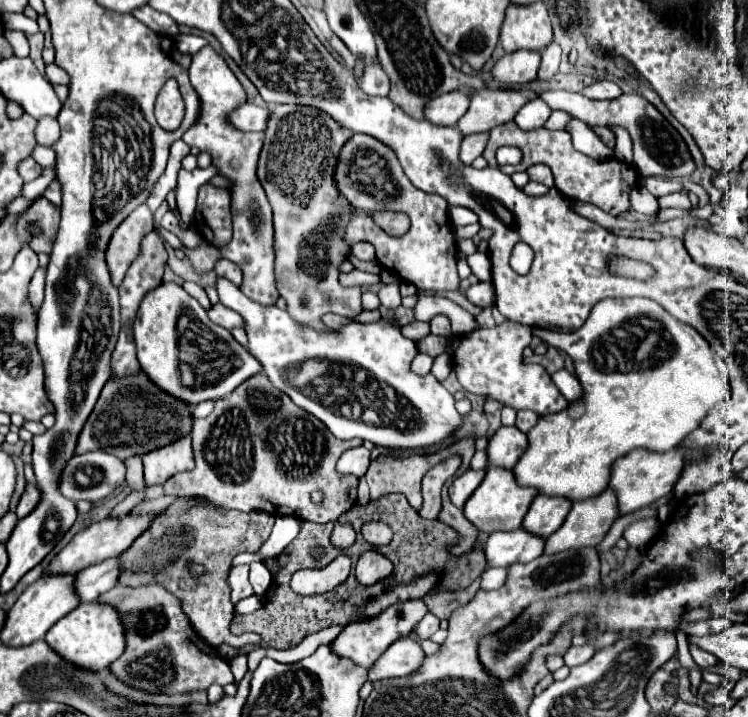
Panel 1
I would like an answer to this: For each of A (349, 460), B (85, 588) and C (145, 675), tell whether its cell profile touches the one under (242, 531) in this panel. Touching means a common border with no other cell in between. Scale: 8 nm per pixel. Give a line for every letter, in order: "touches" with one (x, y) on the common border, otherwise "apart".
A: apart
B: touches (120, 569)
C: touches (180, 605)

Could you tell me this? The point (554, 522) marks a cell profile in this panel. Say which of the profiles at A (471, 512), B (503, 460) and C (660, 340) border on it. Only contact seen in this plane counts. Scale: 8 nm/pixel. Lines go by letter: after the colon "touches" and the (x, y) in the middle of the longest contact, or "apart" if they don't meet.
A: touches (527, 510)
B: apart
C: touches (557, 496)

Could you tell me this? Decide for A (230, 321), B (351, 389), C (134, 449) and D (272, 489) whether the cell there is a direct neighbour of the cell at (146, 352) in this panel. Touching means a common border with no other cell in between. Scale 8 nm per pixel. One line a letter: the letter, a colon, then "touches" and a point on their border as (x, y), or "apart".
A: touches (216, 322)
B: touches (255, 358)
C: touches (163, 391)
D: touches (238, 386)

